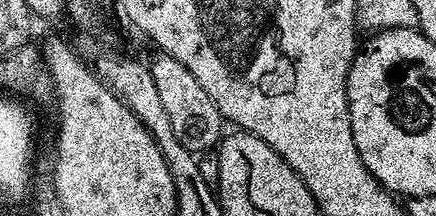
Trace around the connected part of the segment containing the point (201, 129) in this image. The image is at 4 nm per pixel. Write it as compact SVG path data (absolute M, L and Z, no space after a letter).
M158 53L155 56L154 60L149 60L148 66L152 73L152 81L156 81L156 93L168 112L168 121L172 121L172 133L176 141L180 141L180 145L195 153L206 153L217 148L224 135L224 120L216 109L212 97L204 93L200 81L196 81L196 77L192 77L192 73L188 73L188 69L180 65L180 61L165 53Z

